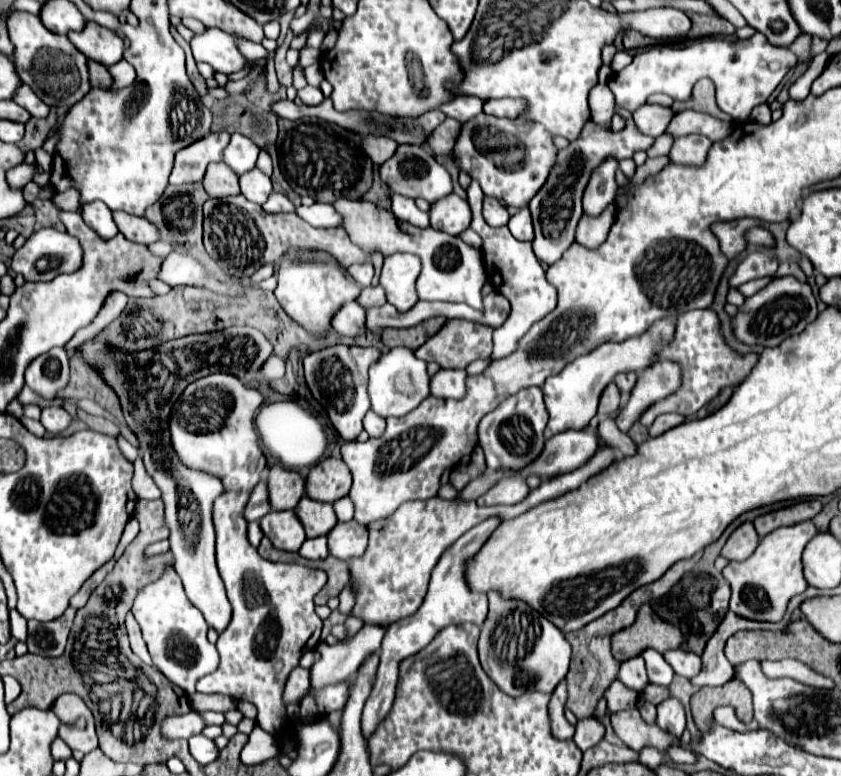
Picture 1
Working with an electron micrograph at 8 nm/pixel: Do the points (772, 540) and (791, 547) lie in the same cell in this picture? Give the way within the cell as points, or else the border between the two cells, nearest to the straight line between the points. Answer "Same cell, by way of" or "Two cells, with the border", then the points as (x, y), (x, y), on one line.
Same cell, by way of (781, 549)

